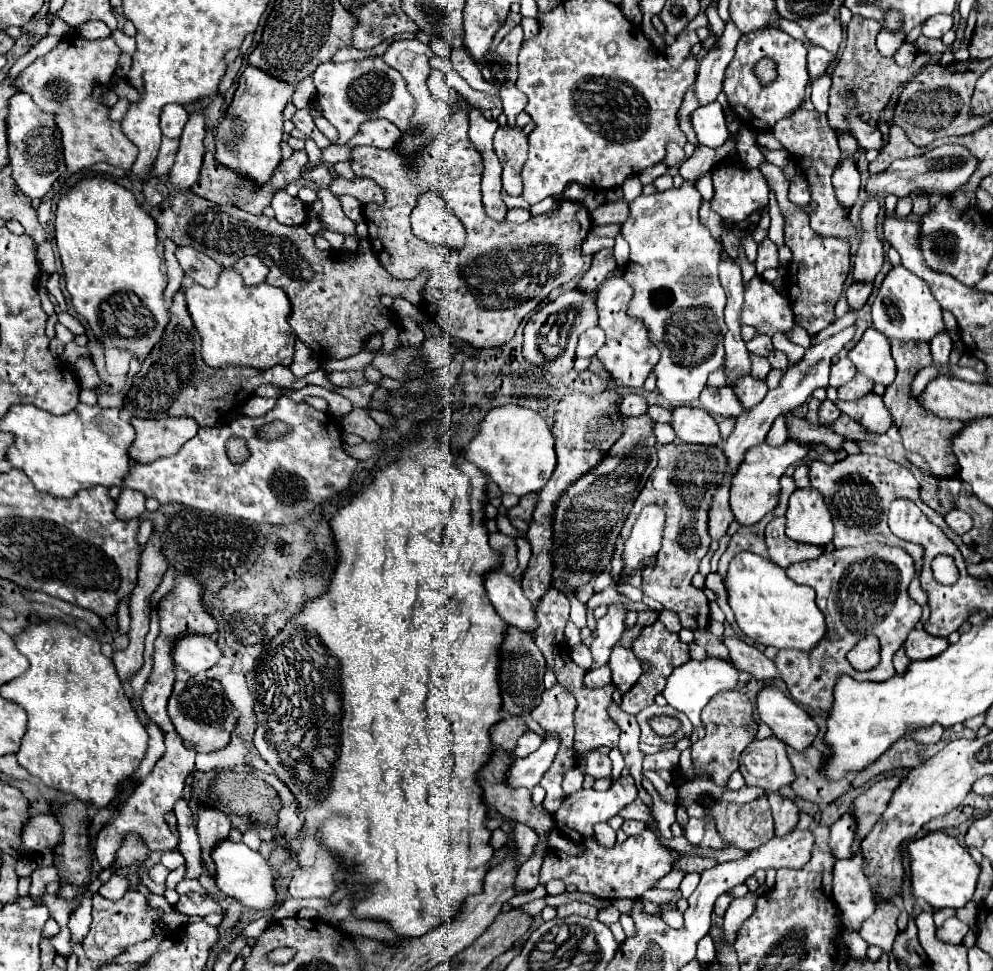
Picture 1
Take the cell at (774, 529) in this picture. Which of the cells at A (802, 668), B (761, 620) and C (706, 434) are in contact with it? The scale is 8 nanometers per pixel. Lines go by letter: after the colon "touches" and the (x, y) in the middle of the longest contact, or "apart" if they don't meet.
A: touches (804, 560)
B: touches (776, 563)
C: apart

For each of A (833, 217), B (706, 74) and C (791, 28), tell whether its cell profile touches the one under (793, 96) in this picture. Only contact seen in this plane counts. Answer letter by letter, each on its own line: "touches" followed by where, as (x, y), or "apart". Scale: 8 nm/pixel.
A: touches (784, 116)
B: touches (730, 61)
C: touches (792, 36)

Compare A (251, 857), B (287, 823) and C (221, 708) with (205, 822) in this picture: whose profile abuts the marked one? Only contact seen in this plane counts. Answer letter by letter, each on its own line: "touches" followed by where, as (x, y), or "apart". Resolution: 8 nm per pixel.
A: touches (210, 854)
B: touches (218, 809)
C: apart

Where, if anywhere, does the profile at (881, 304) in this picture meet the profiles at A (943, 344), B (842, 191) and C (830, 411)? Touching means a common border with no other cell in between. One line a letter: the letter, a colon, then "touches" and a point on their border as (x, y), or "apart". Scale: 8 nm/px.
A: touches (936, 333)
B: apart
C: apart

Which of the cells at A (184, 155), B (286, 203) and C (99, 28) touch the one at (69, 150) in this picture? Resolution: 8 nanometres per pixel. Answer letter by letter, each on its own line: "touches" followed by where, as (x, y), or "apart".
A: apart
B: apart
C: touches (92, 39)

